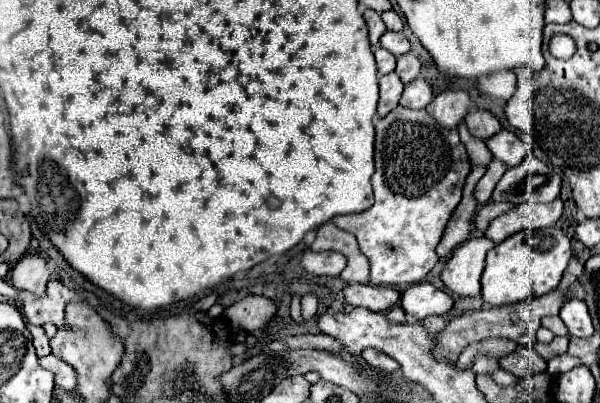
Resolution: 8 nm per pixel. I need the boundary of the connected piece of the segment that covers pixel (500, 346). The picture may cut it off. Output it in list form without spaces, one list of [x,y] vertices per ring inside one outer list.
[[[489,338],[489,340],[483,340],[483,342],[475,342],[475,344],[471,344],[471,346],[465,350],[465,354],[461,356],[459,362],[461,362],[461,366],[467,368],[467,366],[471,364],[473,356],[479,354],[479,352],[483,352],[483,354],[493,356],[493,358],[499,360],[499,358],[511,354],[515,348],[517,348],[517,344],[511,342],[511,340],[505,340],[505,338]]]

